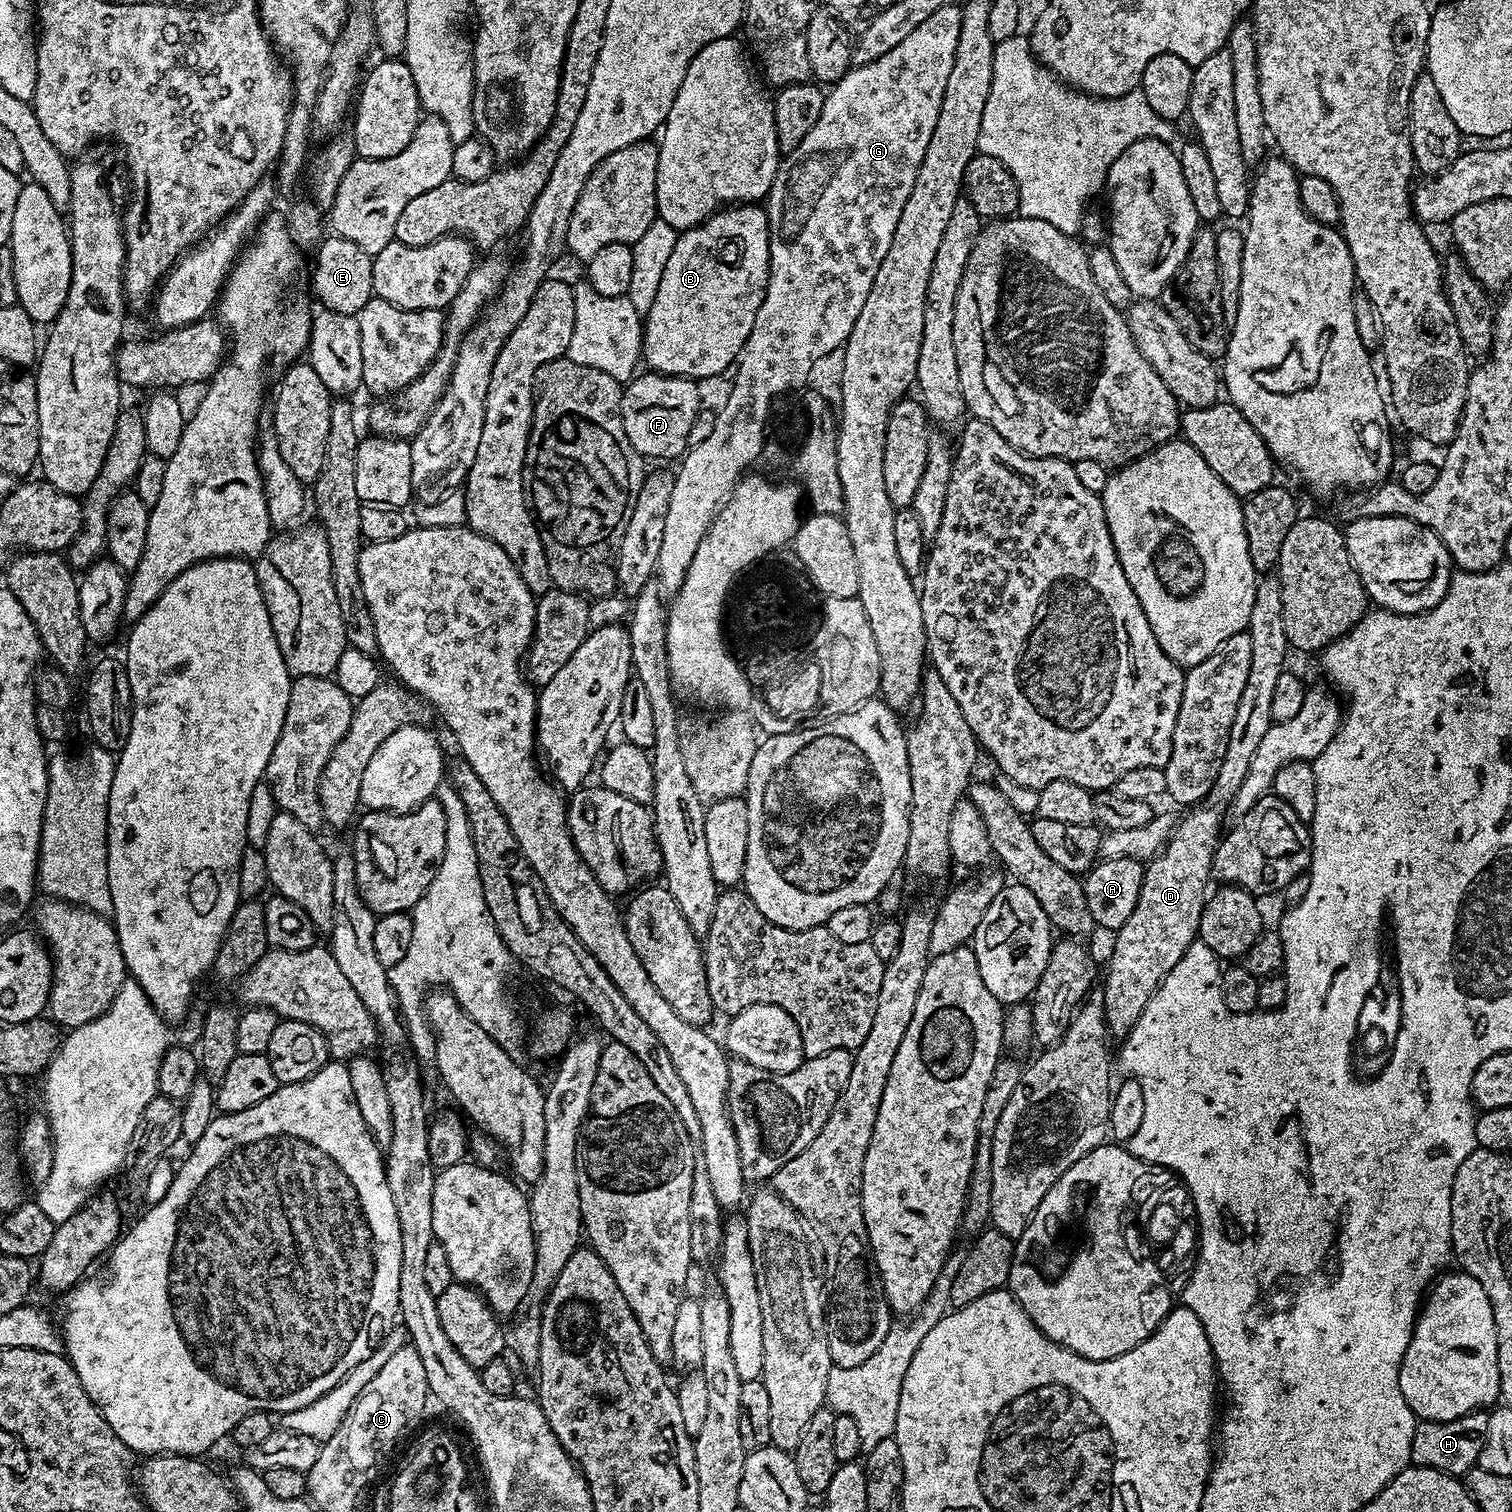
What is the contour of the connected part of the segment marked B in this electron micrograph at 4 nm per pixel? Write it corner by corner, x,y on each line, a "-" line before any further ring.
748,202
743,206
728,206
708,217
694,228
681,231
676,238
676,245
670,258
666,262
666,270
662,270
662,283
658,286
658,295
654,297
654,306
643,317
644,346
642,360
649,364
651,371
665,376
687,376
701,378
700,376
716,376
735,365
741,350
744,348
746,338
754,326
754,318
758,314
758,306
762,306
764,296
768,293
768,267
770,266
770,246
768,245
768,213
763,207

